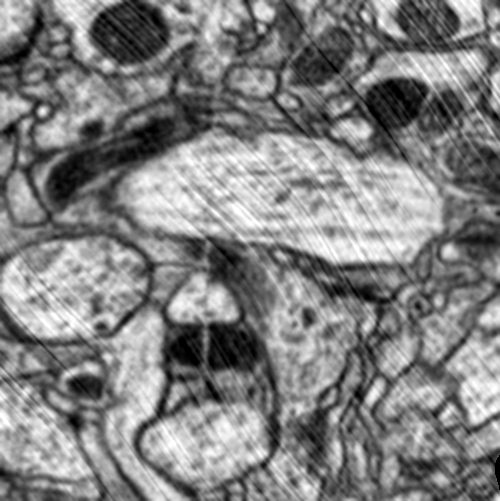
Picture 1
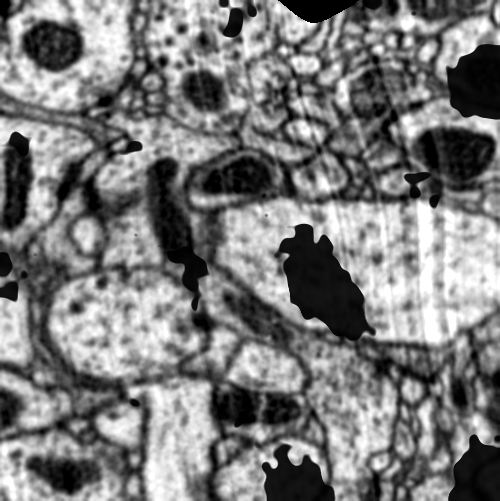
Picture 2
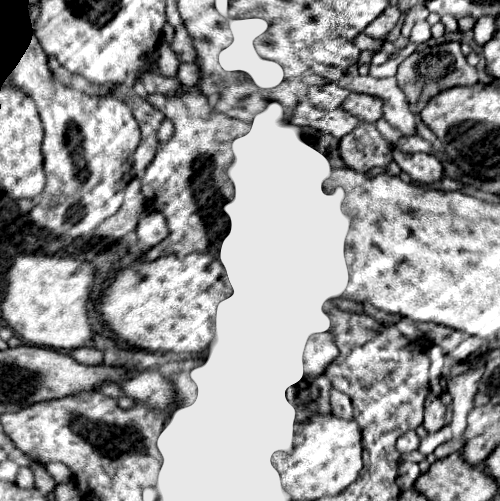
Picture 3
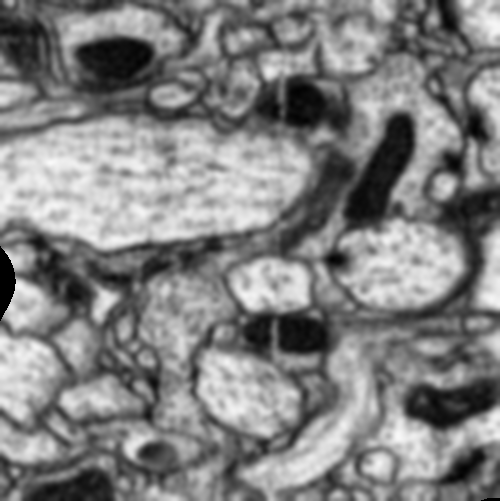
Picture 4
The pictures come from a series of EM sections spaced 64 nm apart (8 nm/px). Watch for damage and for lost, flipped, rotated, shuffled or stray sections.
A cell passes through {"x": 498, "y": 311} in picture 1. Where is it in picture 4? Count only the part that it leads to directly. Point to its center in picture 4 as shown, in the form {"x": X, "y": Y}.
{"x": 27, "y": 307}

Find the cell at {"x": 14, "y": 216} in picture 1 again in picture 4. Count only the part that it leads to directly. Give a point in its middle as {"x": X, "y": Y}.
{"x": 441, "y": 187}

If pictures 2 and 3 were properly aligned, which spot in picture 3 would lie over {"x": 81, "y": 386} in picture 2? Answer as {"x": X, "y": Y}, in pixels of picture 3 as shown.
{"x": 126, "y": 359}

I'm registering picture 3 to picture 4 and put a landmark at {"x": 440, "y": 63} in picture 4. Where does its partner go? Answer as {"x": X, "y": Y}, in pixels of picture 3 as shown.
{"x": 161, "y": 103}

